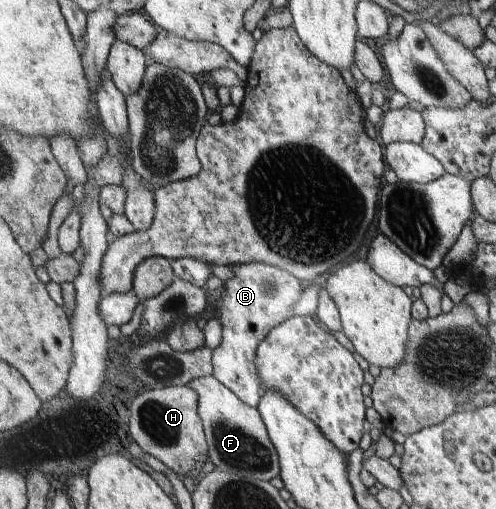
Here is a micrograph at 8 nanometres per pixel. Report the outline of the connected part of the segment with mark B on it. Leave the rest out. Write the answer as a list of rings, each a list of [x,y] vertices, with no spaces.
[[[244,263],[230,266],[231,276],[225,278],[219,299],[215,304],[215,317],[223,326],[221,343],[213,350],[214,378],[229,386],[246,404],[257,407],[262,398],[261,378],[259,377],[255,358],[257,348],[266,336],[278,325],[294,317],[294,301],[302,293],[305,282],[287,270],[266,263]]]

